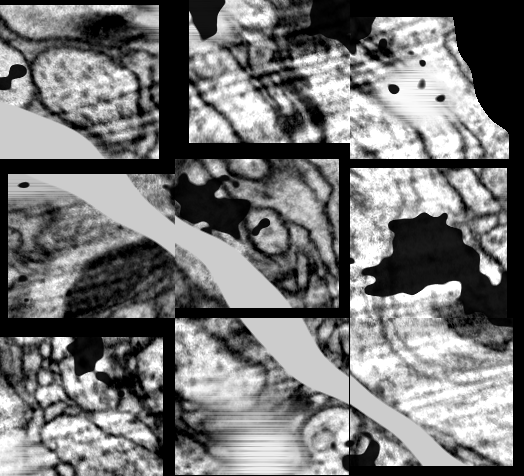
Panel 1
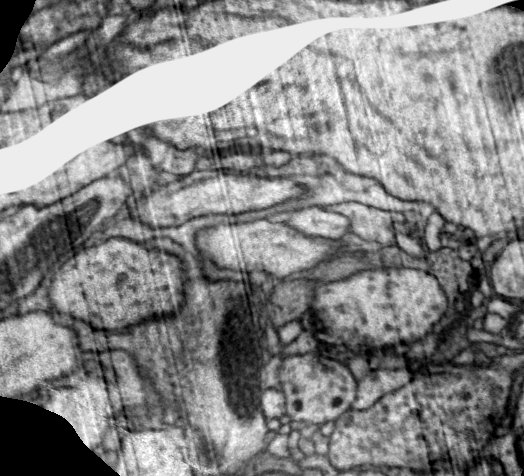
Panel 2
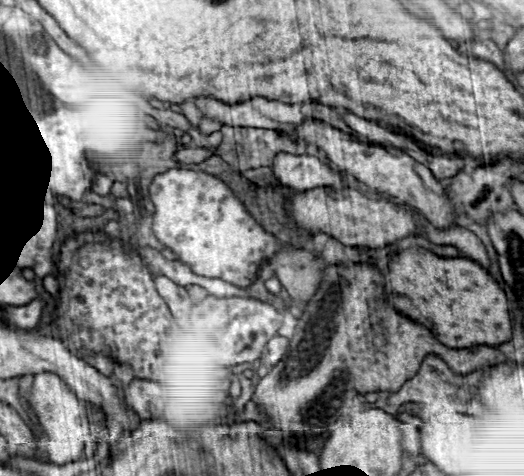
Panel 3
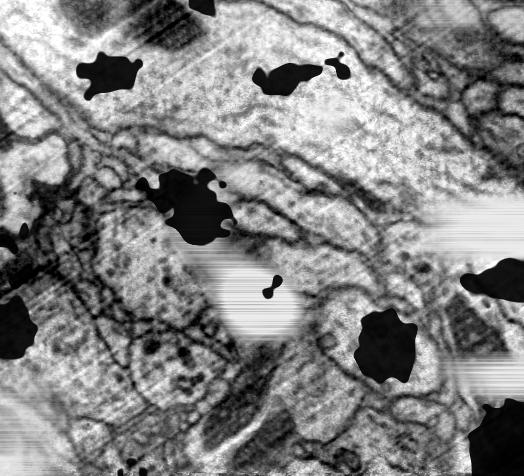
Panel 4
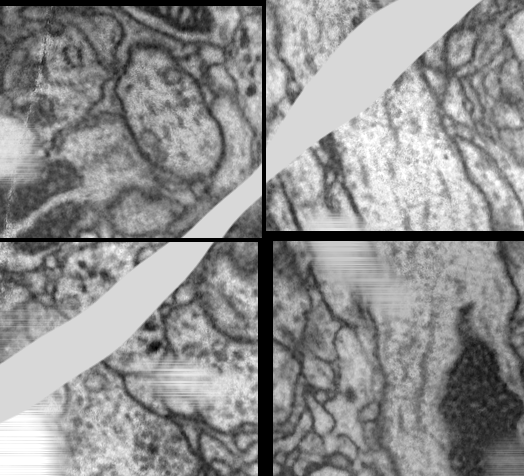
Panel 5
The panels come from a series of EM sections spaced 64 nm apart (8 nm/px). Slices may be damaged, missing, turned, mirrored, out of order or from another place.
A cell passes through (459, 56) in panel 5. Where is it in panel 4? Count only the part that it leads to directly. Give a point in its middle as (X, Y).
(482, 96)

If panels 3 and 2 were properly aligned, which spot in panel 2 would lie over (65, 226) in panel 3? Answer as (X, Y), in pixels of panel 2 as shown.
(513, 376)

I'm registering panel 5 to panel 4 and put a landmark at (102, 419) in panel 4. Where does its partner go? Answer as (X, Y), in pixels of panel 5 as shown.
(68, 391)

